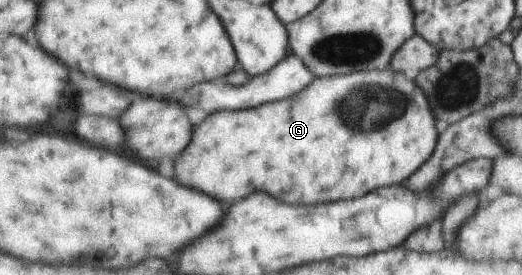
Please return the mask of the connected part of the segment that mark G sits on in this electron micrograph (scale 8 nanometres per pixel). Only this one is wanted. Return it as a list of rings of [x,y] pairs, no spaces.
[[[386,68],[386,71],[358,71],[350,75],[334,75],[334,77],[313,78],[308,87],[302,88],[301,92],[296,93],[294,97],[288,97],[284,101],[274,101],[272,105],[260,105],[254,108],[242,109],[242,111],[226,111],[214,113],[214,117],[208,117],[200,125],[194,127],[194,141],[190,143],[190,149],[178,157],[178,163],[174,161],[174,179],[178,175],[178,181],[182,185],[190,185],[192,189],[198,189],[202,193],[208,193],[212,197],[218,197],[218,201],[232,203],[232,199],[240,199],[252,191],[264,191],[270,193],[272,197],[278,197],[278,201],[286,203],[324,203],[324,201],[334,201],[334,199],[350,199],[350,197],[360,197],[376,187],[386,187],[394,183],[402,183],[408,179],[432,153],[434,149],[434,139],[436,139],[436,129],[434,129],[434,115],[428,107],[428,101],[424,93],[414,85],[413,80],[406,79],[405,74],[396,73],[393,69]]]

